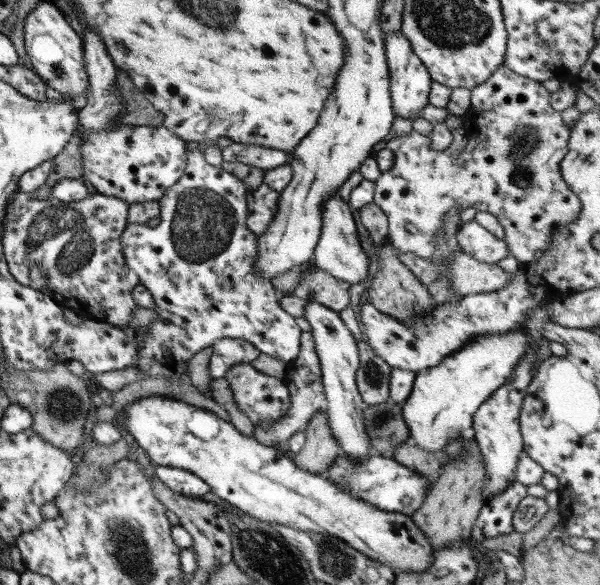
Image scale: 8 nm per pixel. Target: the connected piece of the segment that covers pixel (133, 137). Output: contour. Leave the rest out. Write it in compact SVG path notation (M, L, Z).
M78 26L83 46L83 61L87 75L88 96L78 107L76 133L81 139L82 179L91 183L97 194L115 197L127 205L140 201L158 201L168 187L171 187L186 166L185 141L179 139L162 125L151 128L139 124L130 126L116 122L118 113L124 107L124 99L115 92L117 69L107 55L101 39L95 31Z

